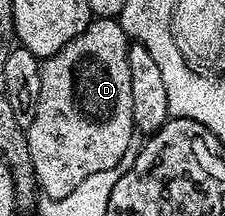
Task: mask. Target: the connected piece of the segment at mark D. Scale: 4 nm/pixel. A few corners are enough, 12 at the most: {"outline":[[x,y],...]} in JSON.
{"outline":[[94,17],[42,63],[26,136],[45,198],[136,135],[131,40]]}

